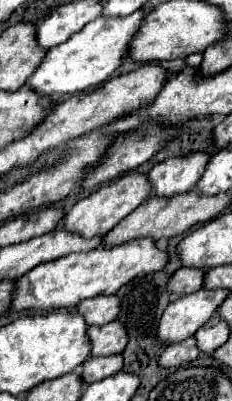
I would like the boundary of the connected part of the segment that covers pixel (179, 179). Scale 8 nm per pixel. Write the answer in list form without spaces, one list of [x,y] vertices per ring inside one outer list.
[[[190,154],[182,158],[168,158],[160,164],[156,164],[148,172],[148,180],[152,186],[152,196],[158,198],[172,198],[176,194],[190,192],[198,178],[204,172],[204,166],[208,162],[208,154]]]

